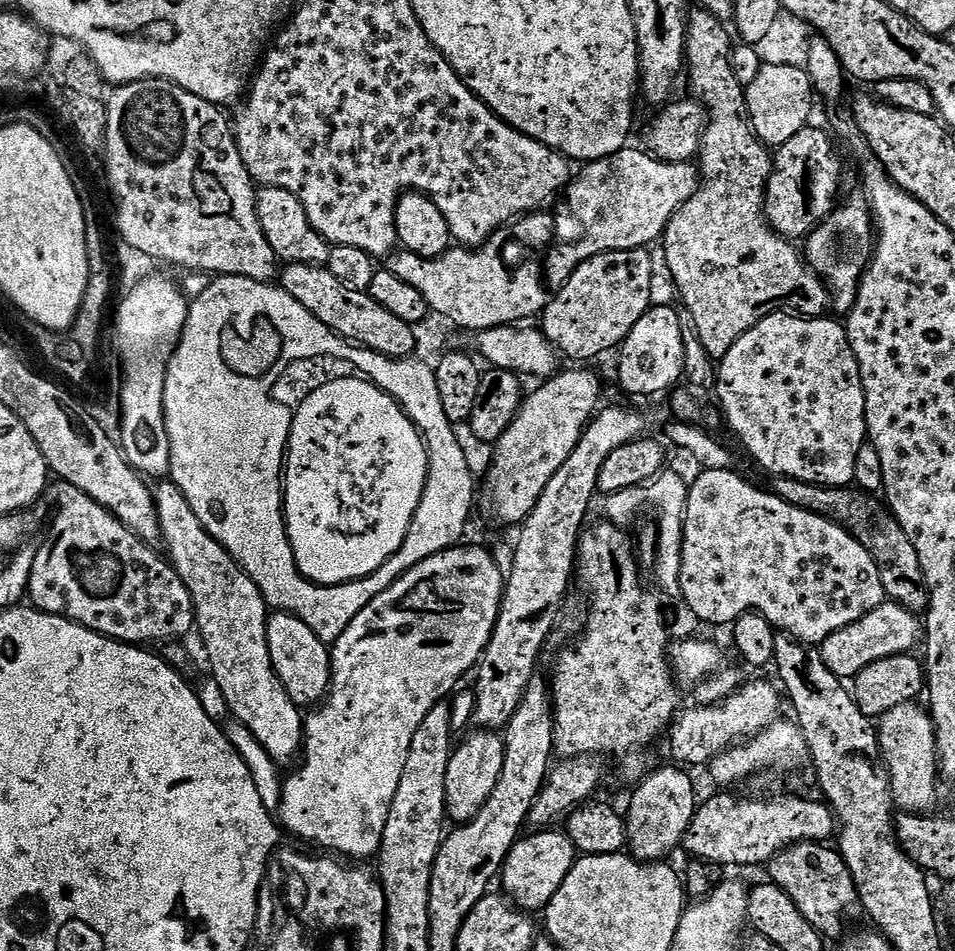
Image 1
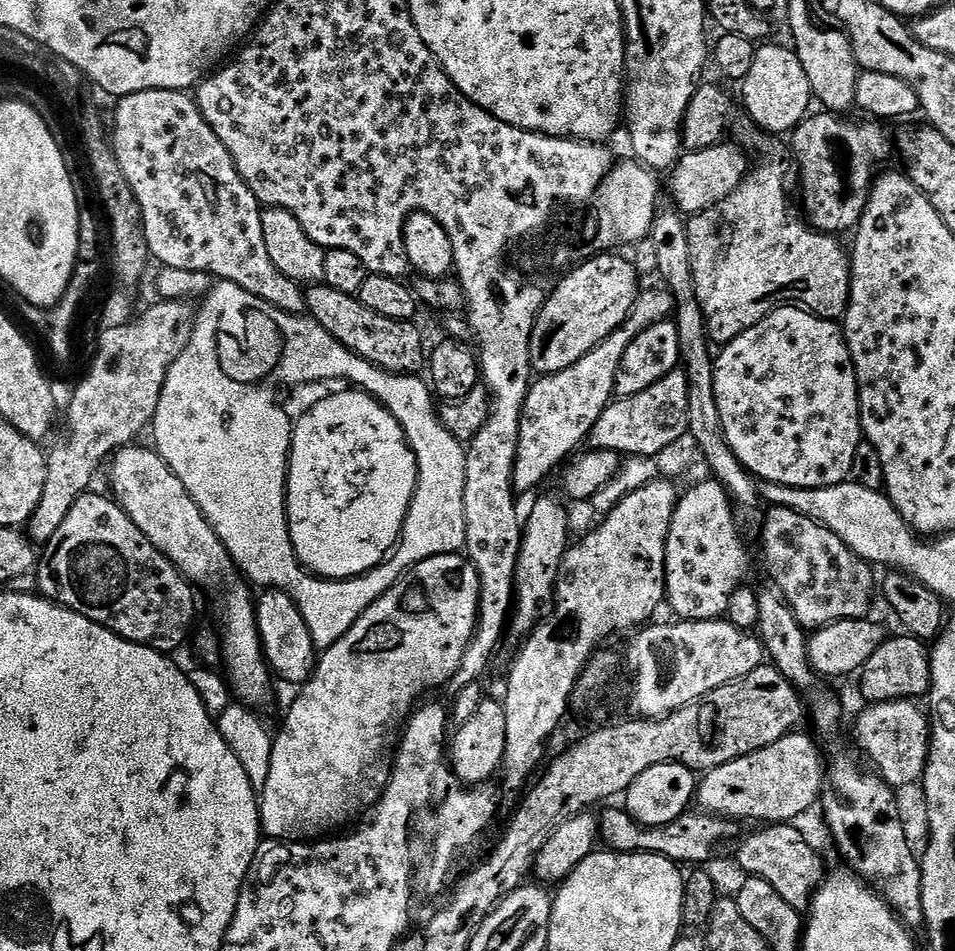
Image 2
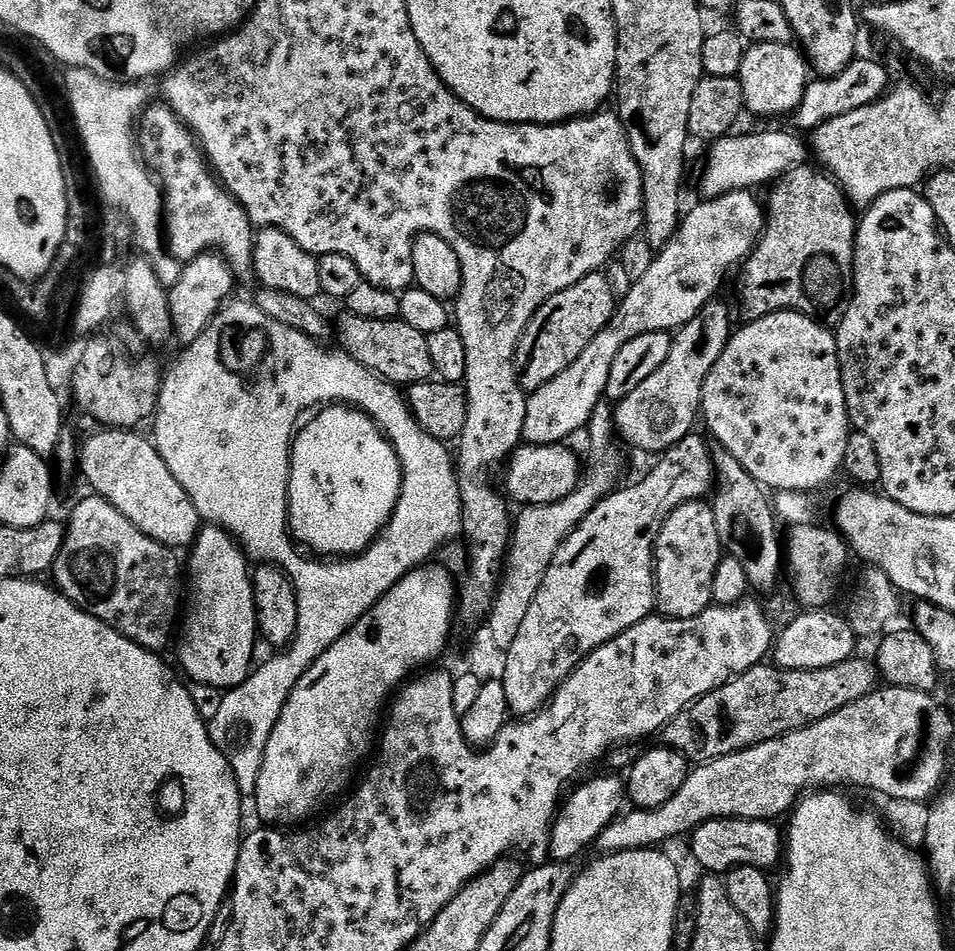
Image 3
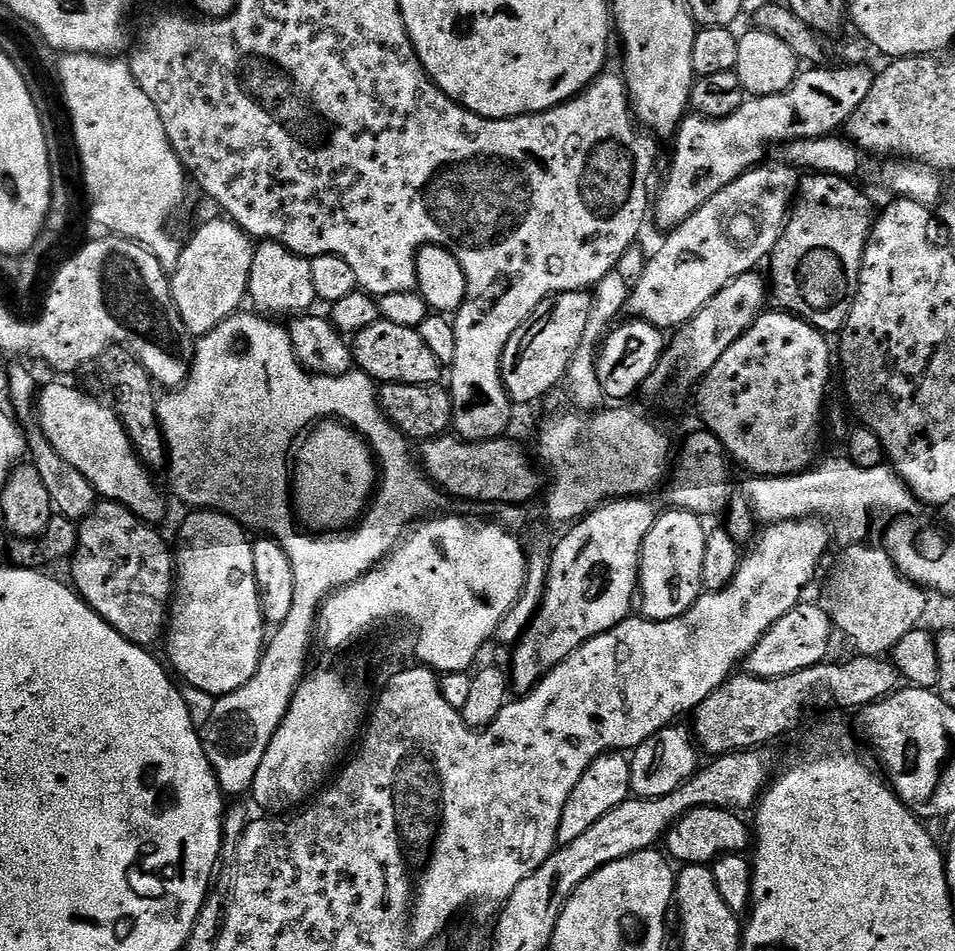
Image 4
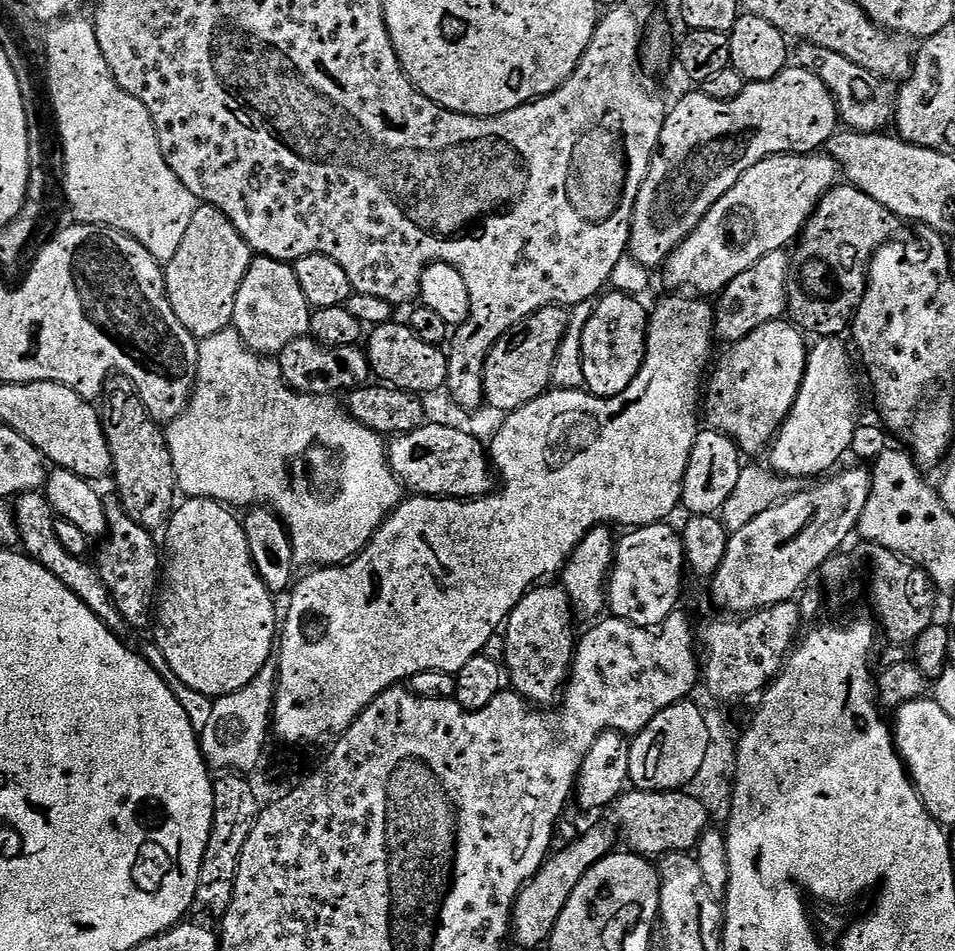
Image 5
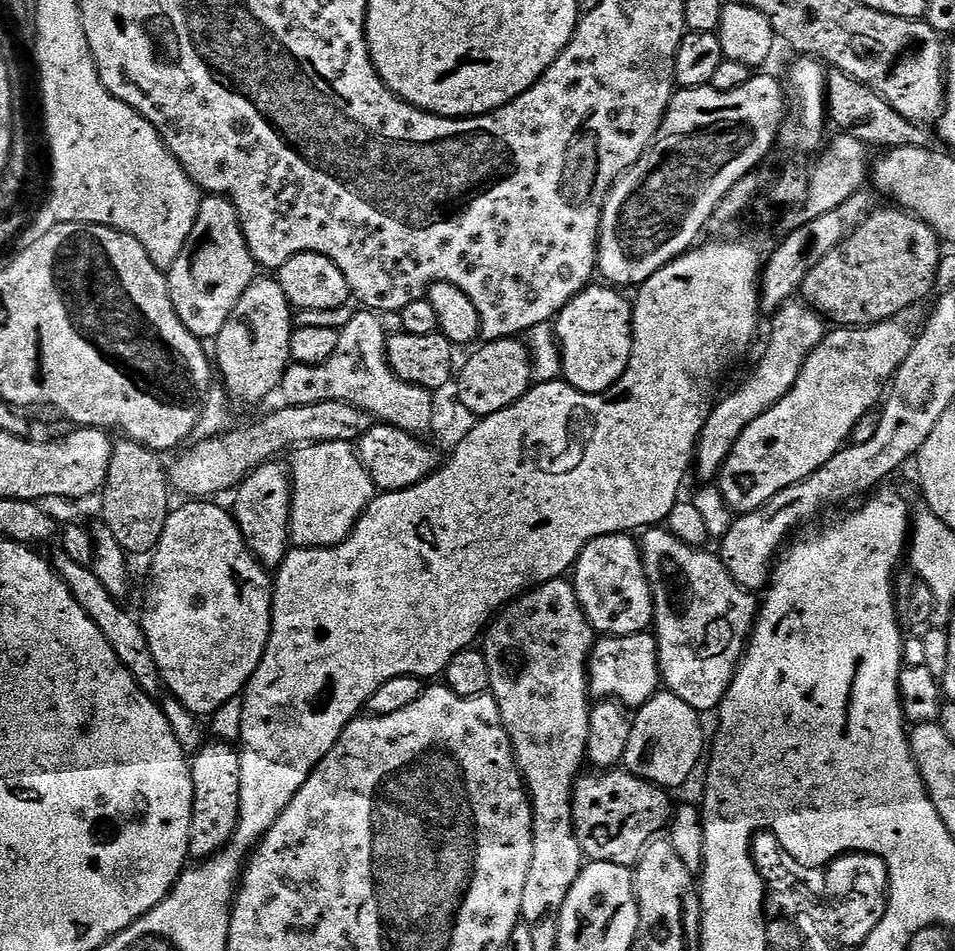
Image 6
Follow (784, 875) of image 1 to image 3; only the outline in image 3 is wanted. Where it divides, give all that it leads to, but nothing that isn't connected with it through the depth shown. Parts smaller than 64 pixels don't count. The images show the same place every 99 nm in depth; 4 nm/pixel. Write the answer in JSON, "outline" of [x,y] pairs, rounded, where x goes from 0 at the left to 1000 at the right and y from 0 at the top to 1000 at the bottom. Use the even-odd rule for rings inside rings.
{"outline":[[[739,862],[725,872],[723,889],[741,919],[761,919],[774,912],[805,915],[819,904],[819,875],[813,869],[803,862]]]}

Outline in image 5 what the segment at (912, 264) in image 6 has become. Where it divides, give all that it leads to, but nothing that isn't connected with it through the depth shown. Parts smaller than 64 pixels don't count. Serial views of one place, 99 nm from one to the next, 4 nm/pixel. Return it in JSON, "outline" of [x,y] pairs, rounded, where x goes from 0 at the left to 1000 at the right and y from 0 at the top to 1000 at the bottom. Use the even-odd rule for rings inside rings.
{"outline":[[[880,191],[870,198],[842,234],[834,266],[827,269],[831,289],[825,297],[824,331],[828,340],[843,350],[851,349],[854,355],[883,354],[905,312],[913,268],[935,251],[942,239],[943,232],[924,212],[915,212],[893,193]]]}

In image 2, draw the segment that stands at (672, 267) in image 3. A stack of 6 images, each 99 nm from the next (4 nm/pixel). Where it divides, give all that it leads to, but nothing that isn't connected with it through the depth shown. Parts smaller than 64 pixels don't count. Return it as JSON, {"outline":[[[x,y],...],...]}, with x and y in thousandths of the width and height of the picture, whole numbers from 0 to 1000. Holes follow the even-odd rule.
{"outline":[[[698,302],[683,303],[680,307],[679,304],[671,306],[670,310],[666,312],[655,339],[647,348],[636,353],[626,364],[622,364],[622,368],[618,368],[618,372],[605,376],[605,381],[601,381],[601,385],[597,385],[587,391],[581,391],[578,395],[565,395],[554,407],[553,417],[549,421],[547,435],[545,436],[540,489],[536,495],[536,512],[541,518],[548,519],[548,517],[555,516],[556,513],[563,512],[582,491],[585,493],[604,474],[602,471],[607,466],[610,468],[615,464],[622,444],[626,444],[630,431],[635,431],[643,420],[647,385],[651,381],[651,372],[655,372],[660,360],[664,360],[664,355],[668,355],[668,351],[672,351],[672,347],[701,335],[707,327],[708,313]]]}

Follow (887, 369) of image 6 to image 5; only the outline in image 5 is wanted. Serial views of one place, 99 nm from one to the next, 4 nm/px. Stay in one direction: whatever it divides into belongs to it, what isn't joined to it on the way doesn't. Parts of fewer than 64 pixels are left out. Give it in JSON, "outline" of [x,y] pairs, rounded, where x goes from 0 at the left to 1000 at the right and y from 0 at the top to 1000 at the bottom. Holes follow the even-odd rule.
{"outline":[[[858,354],[847,367],[844,393],[841,395],[840,406],[837,408],[836,419],[828,429],[827,435],[817,447],[804,473],[806,477],[805,491],[818,501],[829,501],[837,505],[844,501],[864,499],[877,484],[891,474],[894,452],[899,446],[901,410],[894,395],[890,372],[881,354]]]}

